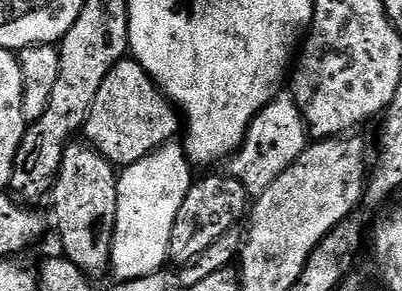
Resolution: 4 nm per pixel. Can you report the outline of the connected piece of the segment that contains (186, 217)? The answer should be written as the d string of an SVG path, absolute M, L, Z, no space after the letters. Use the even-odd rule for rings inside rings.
M220 173L208 179L196 178L191 184L185 201L181 201L181 210L177 212L177 221L173 221L173 237L169 237L168 260L172 264L182 265L201 257L213 241L221 237L221 233L236 226L248 214L249 196L245 185L232 175ZM243 215L243 216L242 216Z

